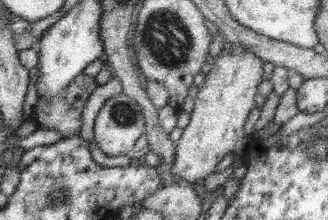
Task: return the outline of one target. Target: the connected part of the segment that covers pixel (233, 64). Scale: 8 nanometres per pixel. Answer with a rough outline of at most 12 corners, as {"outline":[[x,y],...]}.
{"outline":[[232,45],[214,59],[170,169],[195,190],[251,144],[263,64]]}

